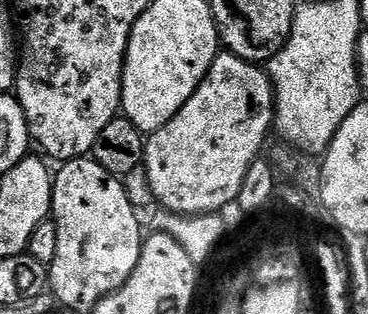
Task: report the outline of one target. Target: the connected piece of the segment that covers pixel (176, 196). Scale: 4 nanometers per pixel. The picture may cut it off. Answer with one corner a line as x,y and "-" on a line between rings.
227,50
219,51
196,94
184,102
180,114
176,114
172,122
160,126
160,130
146,136
144,167
155,201
169,212
179,212
181,216
208,216
221,213
221,208
229,204
231,207
238,199
240,186
244,186
248,166
263,155
266,135
273,128
274,84
269,71
261,63
246,61

